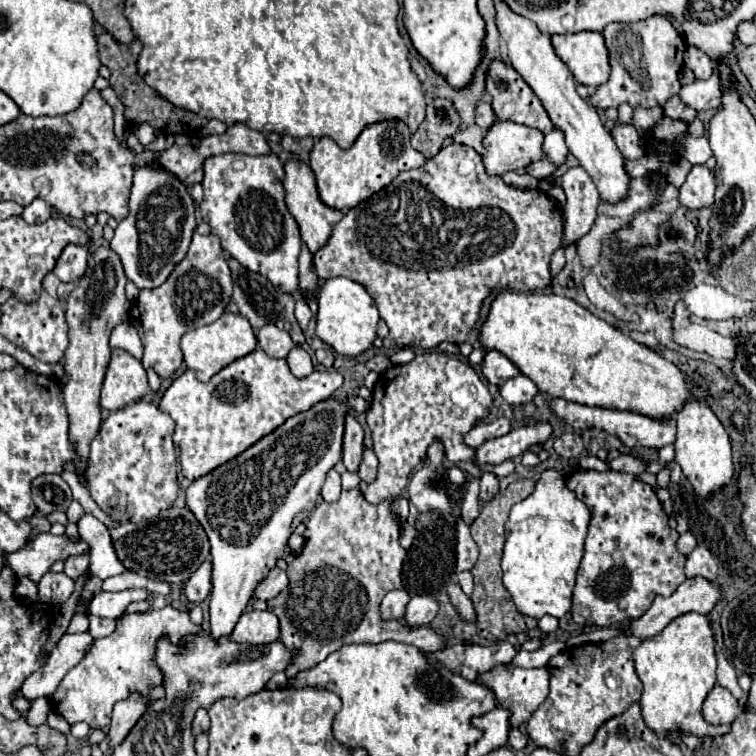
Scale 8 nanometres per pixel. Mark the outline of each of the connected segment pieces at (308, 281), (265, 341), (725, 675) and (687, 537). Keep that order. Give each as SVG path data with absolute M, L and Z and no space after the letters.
M302 246L300 250L300 294L304 298L306 292L314 290L314 286L318 286L318 276L312 270L312 254L308 250L308 246Z
M272 324L262 326L256 332L256 338L258 338L258 346L272 358L286 358L290 348L294 346L290 334L286 330L272 326Z
M718 652L716 658L718 658L718 672L716 672L716 674L718 674L718 684L724 686L724 688L728 688L728 690L738 698L742 710L748 710L748 704L746 704L746 692L738 686L738 680L736 680L736 672L734 672L734 668L728 664L728 660L724 658L722 652Z
M686 532L678 538L678 550L682 550L682 554L688 556L694 548L696 548L696 538L690 532Z

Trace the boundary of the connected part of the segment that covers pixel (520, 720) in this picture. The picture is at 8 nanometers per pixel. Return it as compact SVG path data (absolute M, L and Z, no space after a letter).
M500 664L494 670L482 674L480 682L494 692L494 696L502 708L508 708L512 712L510 724L516 728L516 726L524 724L534 714L534 710L546 700L548 678L550 678L548 666L542 666L542 668L506 668L504 664Z

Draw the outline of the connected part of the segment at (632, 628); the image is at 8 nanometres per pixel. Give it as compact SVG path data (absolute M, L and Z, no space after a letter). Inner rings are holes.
M690 578L690 580L684 580L676 592L668 598L654 598L652 606L640 616L640 618L634 618L630 624L628 624L628 630L624 634L630 634L630 636L636 636L640 640L648 640L648 638L654 638L656 634L660 634L674 618L686 614L686 612L698 612L698 614L710 614L710 610L714 608L714 604L718 602L720 598L720 588L718 584L712 584L704 578Z

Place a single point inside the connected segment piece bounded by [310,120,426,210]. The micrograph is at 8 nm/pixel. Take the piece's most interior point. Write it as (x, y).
(345, 177)

